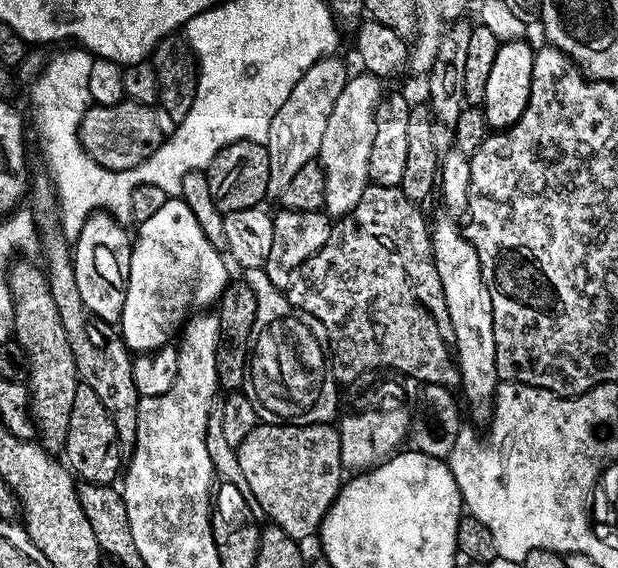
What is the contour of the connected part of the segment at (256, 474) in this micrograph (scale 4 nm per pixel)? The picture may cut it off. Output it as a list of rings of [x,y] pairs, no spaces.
[[[260,422],[254,431],[242,438],[235,450],[243,477],[250,486],[251,499],[269,516],[267,519],[286,530],[286,534],[290,534],[290,538],[297,542],[304,542],[307,536],[315,537],[320,531],[324,515],[336,501],[336,495],[342,487],[339,431],[331,423],[301,426],[296,422],[288,422],[281,426]]]

